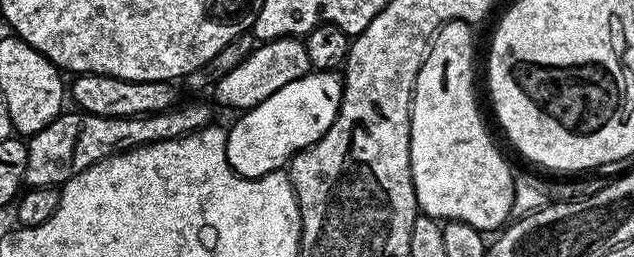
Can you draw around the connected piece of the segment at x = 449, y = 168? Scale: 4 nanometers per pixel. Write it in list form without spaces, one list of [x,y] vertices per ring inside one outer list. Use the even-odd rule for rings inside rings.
[[[457,19],[453,22],[446,22],[436,32],[432,40],[428,55],[420,67],[419,75],[416,78],[416,85],[413,91],[412,113],[411,113],[411,137],[410,137],[410,165],[412,166],[412,180],[416,190],[416,205],[423,214],[429,215],[432,219],[441,221],[455,221],[465,223],[481,233],[495,232],[503,228],[509,222],[512,215],[512,202],[518,194],[517,184],[512,184],[512,171],[508,168],[508,163],[504,160],[504,155],[492,144],[492,139],[488,136],[488,131],[480,115],[476,97],[472,89],[474,85],[474,39],[472,37],[473,28],[471,24],[460,22]]]

